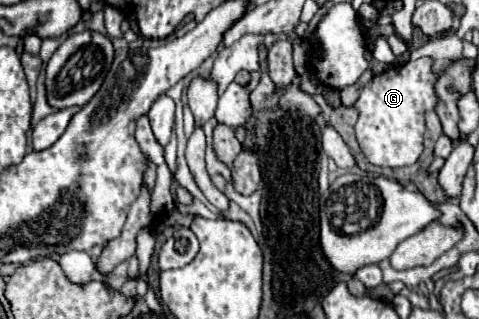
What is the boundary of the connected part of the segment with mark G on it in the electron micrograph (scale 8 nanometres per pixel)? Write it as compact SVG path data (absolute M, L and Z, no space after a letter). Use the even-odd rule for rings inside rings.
M418 58L414 62L406 62L404 66L388 68L364 86L354 104L354 108L360 112L356 122L356 140L370 164L396 168L410 166L420 158L424 112L434 110L436 106L436 78L438 76L432 72L432 60Z

